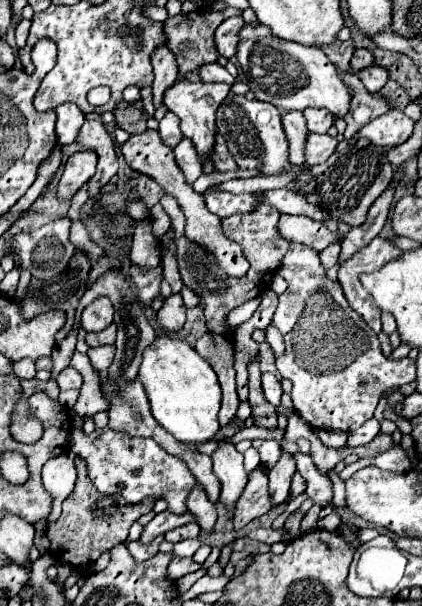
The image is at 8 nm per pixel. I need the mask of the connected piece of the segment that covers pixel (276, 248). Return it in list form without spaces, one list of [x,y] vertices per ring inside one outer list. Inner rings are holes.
[[[262,204],[248,214],[234,214],[234,216],[228,216],[222,220],[224,236],[228,236],[230,240],[236,240],[242,246],[244,258],[248,258],[248,262],[250,262],[250,268],[242,278],[232,278],[232,276],[224,274],[224,270],[220,270],[216,258],[212,258],[202,246],[196,246],[196,242],[188,242],[186,236],[174,238],[182,282],[186,288],[190,288],[192,292],[196,292],[202,298],[206,326],[210,332],[224,334],[226,338],[228,338],[228,334],[234,334],[236,328],[226,324],[230,310],[234,310],[234,308],[242,306],[246,300],[258,296],[272,282],[274,272],[278,270],[280,260],[284,258],[284,254],[288,250],[288,242],[278,234],[280,216],[282,216],[282,212],[278,212],[274,206]]]

